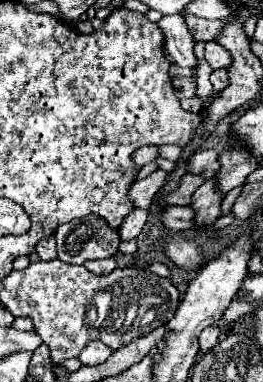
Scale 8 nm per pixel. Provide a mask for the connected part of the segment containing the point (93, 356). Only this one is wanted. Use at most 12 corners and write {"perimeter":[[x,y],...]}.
{"perimeter":[[88,342],[80,352],[82,364],[94,366],[108,360],[112,350],[98,342]]}

